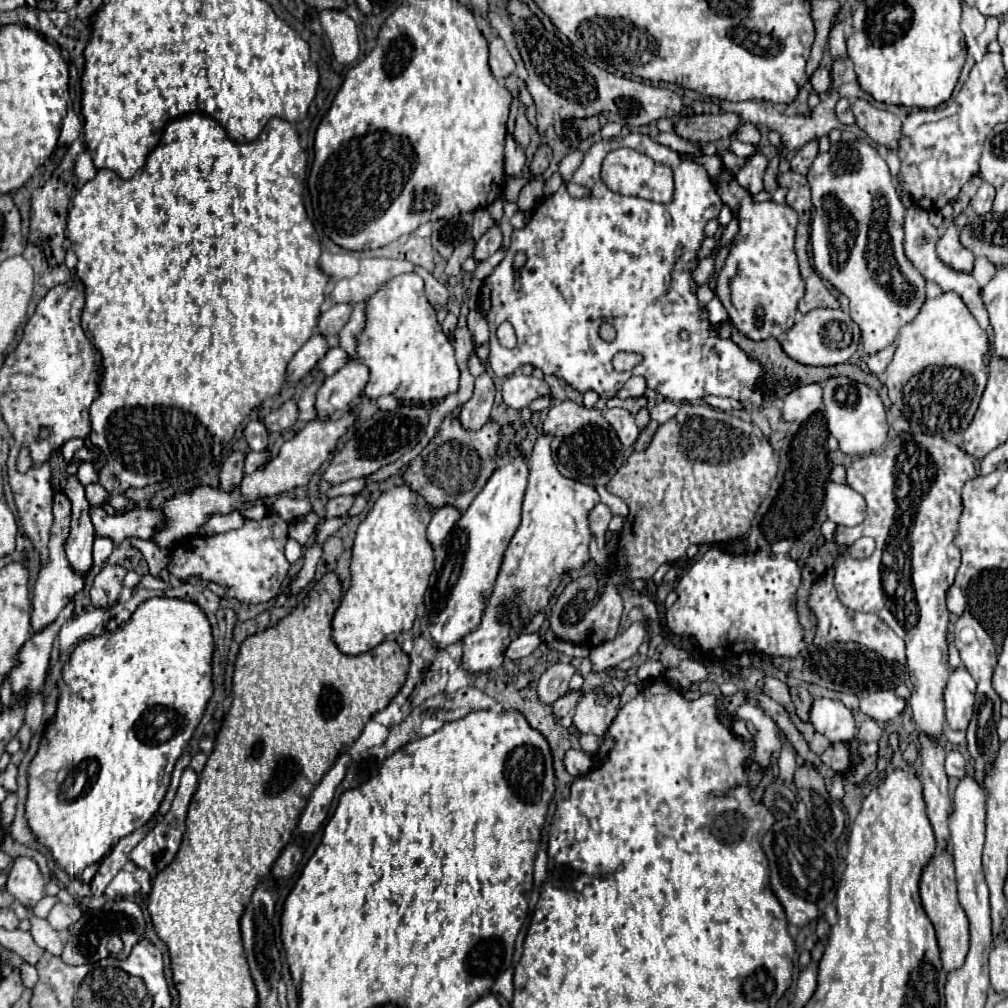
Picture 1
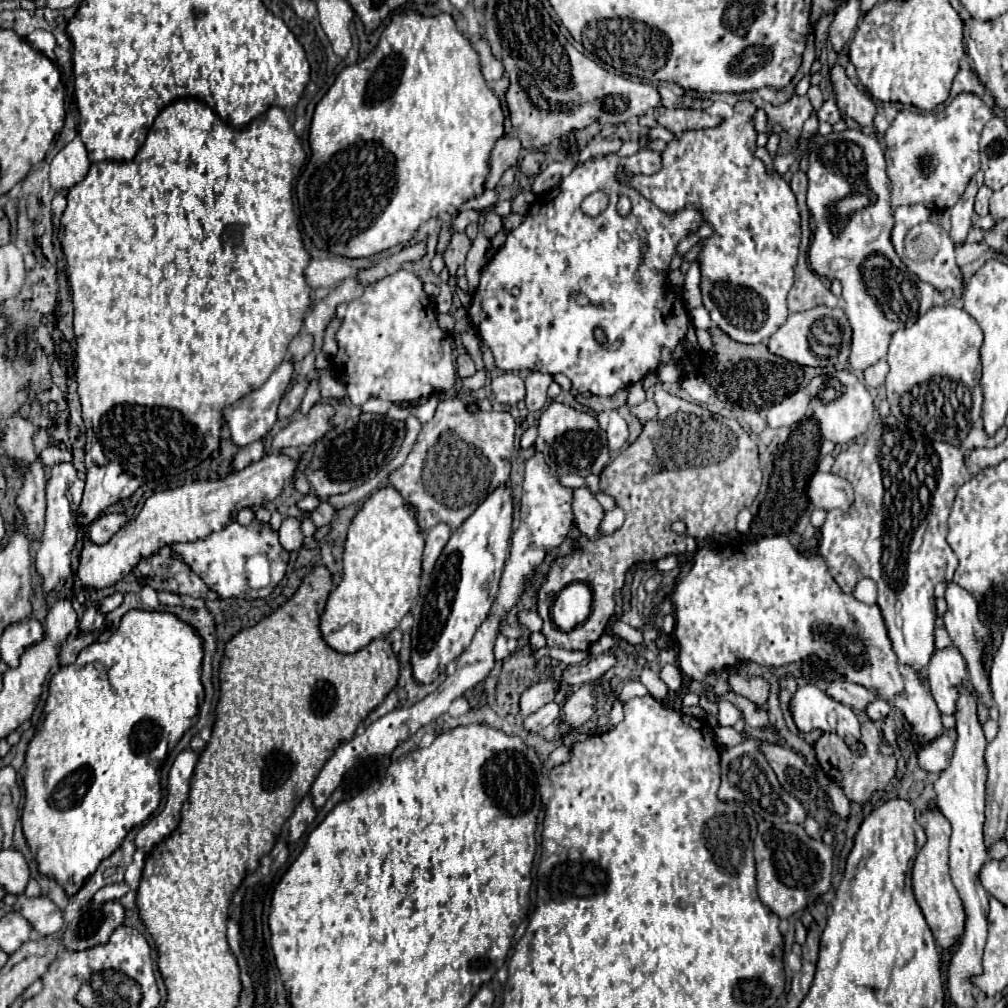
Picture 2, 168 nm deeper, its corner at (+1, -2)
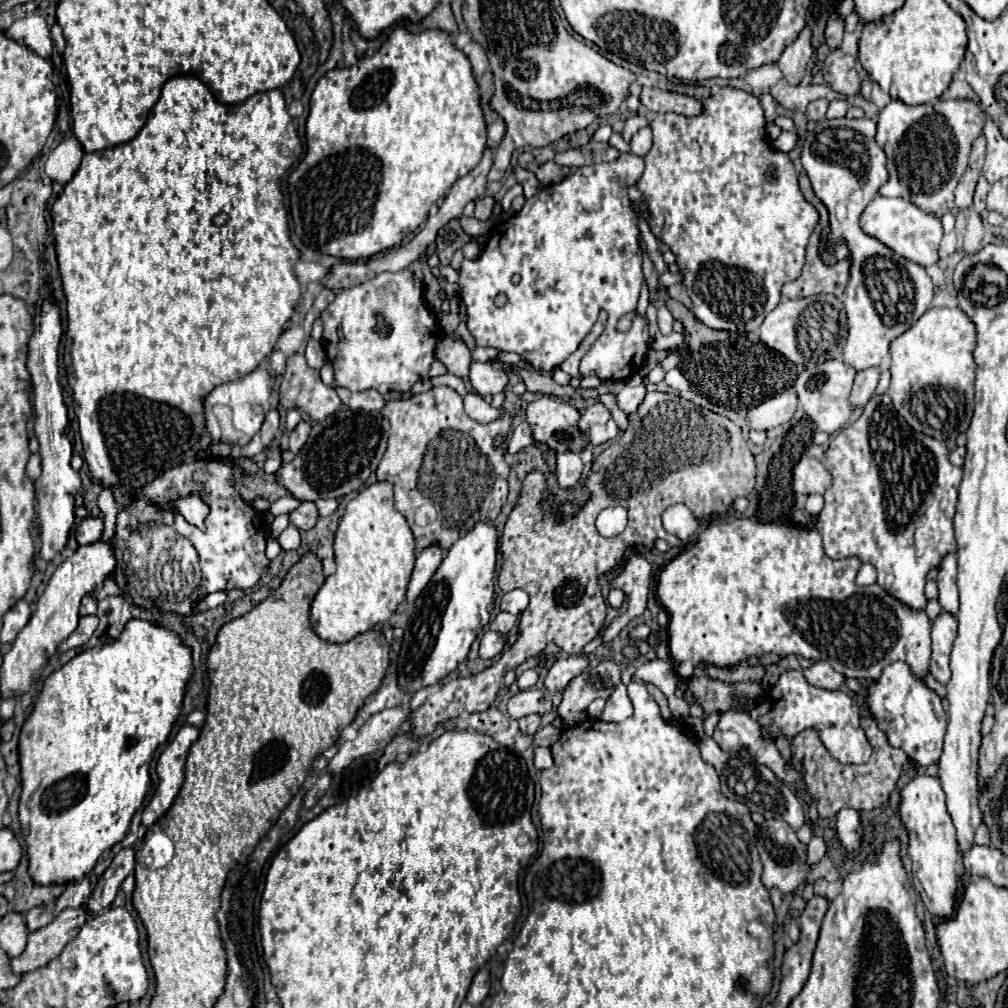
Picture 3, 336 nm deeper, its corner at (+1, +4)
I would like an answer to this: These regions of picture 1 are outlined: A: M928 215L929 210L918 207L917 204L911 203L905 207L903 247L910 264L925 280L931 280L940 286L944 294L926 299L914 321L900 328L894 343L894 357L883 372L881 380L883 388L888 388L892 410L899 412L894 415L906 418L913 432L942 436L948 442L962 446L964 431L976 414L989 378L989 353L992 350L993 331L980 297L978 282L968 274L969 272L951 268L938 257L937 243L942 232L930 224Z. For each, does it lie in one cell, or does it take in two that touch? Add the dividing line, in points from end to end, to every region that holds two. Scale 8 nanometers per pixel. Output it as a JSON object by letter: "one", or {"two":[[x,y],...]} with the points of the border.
{"A":{"two":[[943,292],[951,290],[959,295],[970,314],[987,333],[990,343]]}}

